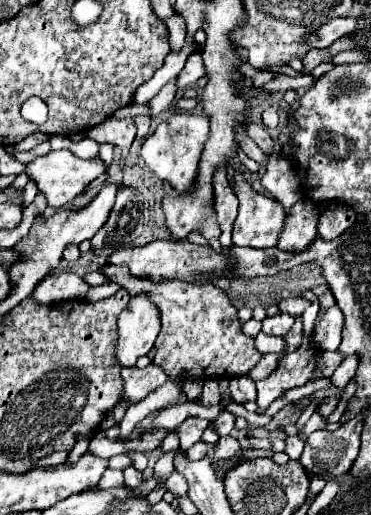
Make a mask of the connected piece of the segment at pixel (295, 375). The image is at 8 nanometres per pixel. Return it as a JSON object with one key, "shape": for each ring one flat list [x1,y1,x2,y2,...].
{"shape":[[316,297,314,301,310,302,311,306,301,316,304,330,302,345,296,351,284,355,280,365,276,367,276,371,272,371,266,379,256,381,256,389,258,389,256,401,258,401,260,411,264,411,284,391,288,391,292,387,302,387,312,377,318,375,316,347,312,343,313,326,319,312,318,298]]}

